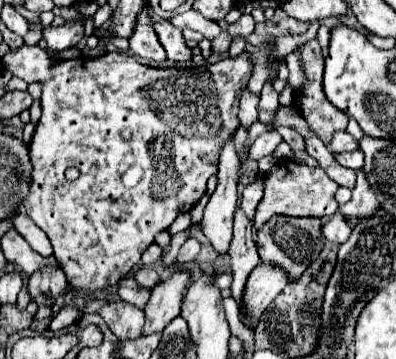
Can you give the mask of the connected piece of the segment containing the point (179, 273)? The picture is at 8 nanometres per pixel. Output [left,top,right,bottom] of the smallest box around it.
[143,267,191,335]

